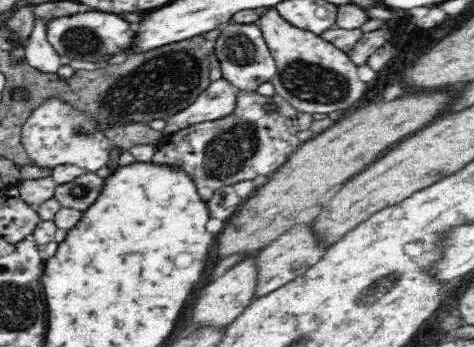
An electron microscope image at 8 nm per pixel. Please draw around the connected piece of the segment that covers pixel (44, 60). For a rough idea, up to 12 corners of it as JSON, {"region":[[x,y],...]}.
{"region":[[41,18],[25,44],[24,60],[54,74],[65,58],[48,42]]}

